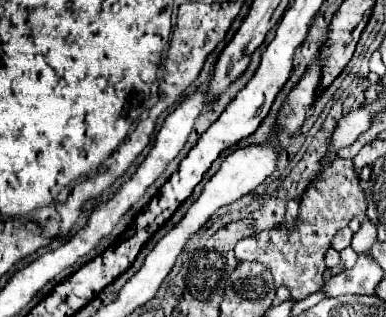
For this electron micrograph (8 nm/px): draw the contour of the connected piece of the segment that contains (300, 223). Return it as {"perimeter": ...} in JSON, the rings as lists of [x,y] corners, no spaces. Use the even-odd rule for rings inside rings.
{"perimeter":[[[335,158],[305,188],[299,200],[299,216],[295,220],[293,230],[287,230],[287,226],[283,224],[269,230],[261,230],[255,236],[243,238],[235,246],[235,256],[241,262],[255,260],[265,264],[275,278],[275,286],[287,286],[293,300],[303,300],[305,296],[317,292],[323,284],[325,252],[331,248],[333,236],[341,228],[345,228],[351,218],[365,214],[365,210],[367,200],[359,188],[359,178],[353,170],[353,162]]]}

